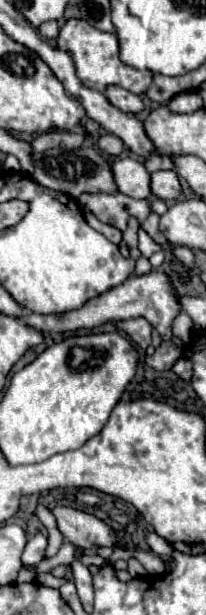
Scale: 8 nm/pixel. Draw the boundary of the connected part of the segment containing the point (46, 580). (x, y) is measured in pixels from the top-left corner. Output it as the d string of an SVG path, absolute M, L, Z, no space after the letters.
M39 573L36 577L36 581L43 586L57 589L60 588L65 582L67 582L64 577L57 578L50 573Z

